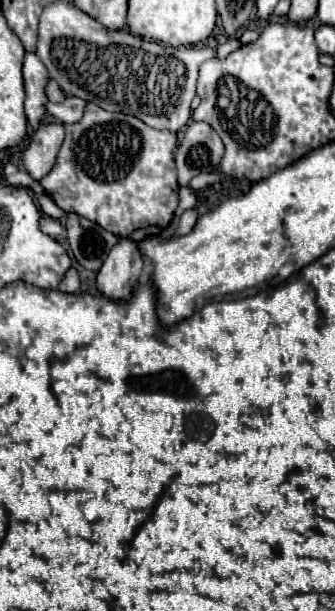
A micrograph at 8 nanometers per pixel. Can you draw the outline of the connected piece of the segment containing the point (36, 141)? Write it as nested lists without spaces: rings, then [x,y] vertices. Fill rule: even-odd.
[[[40,123],[22,155],[22,163],[32,179],[38,181],[44,173],[48,173],[48,169],[52,169],[60,141],[64,141],[62,123]]]

